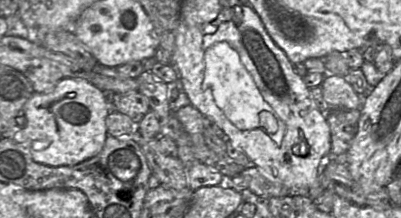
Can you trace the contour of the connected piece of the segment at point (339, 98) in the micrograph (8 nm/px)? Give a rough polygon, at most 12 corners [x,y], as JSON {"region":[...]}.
{"region":[[328,73],[321,89],[329,110],[361,108],[346,77]]}

